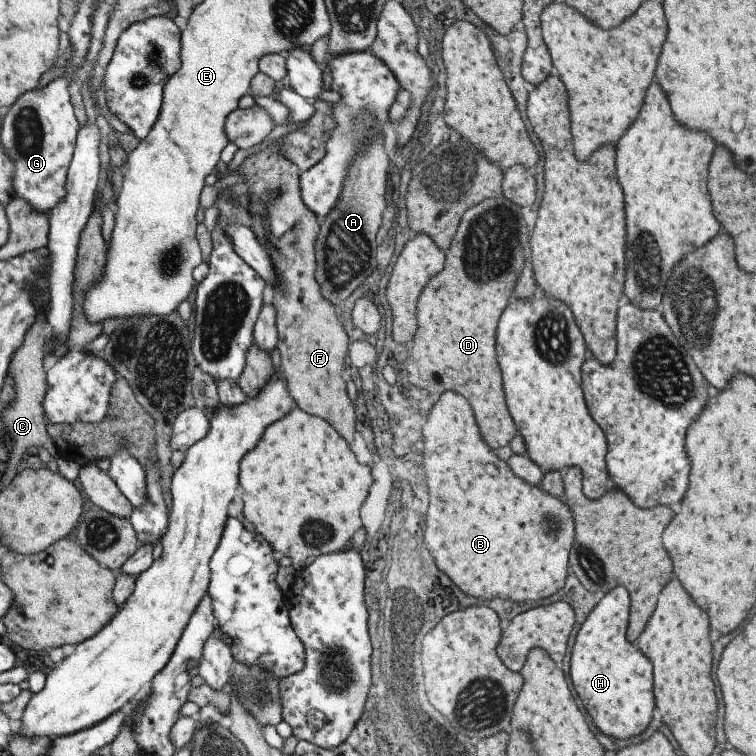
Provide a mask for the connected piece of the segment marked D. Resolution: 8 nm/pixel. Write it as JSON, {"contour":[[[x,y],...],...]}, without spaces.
{"contour":[[[502,194],[478,202],[461,215],[451,244],[445,252],[443,268],[435,273],[419,293],[416,302],[416,329],[413,346],[405,361],[406,381],[427,390],[433,396],[453,391],[468,400],[483,442],[489,448],[508,446],[515,436],[516,426],[507,410],[502,378],[495,360],[495,328],[501,312],[507,306],[513,284],[523,268],[530,231],[525,224],[521,207],[509,202]]]}

